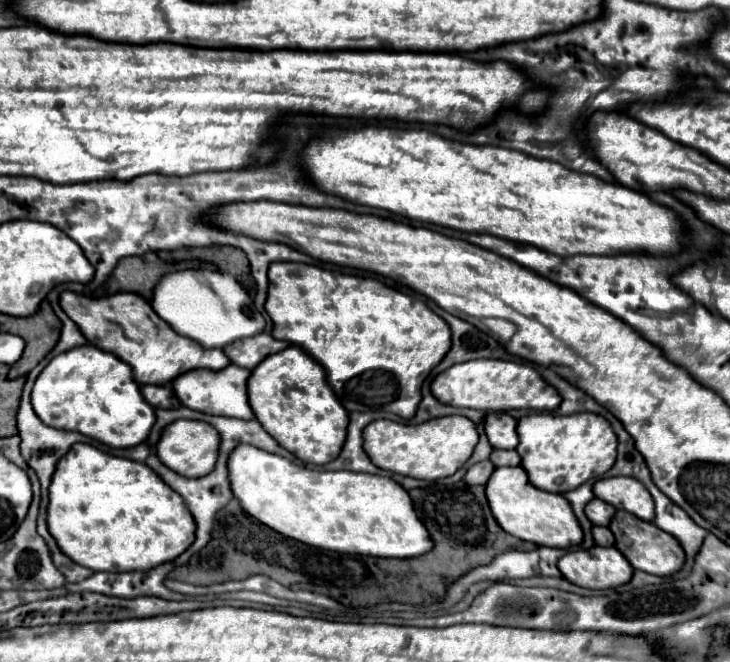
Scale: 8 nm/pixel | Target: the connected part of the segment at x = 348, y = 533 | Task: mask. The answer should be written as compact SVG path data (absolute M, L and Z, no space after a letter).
M238 445L236 449L232 449L232 453L228 457L228 477L230 477L230 489L232 489L234 497L240 501L240 507L250 517L254 517L256 521L260 521L260 523L268 525L270 529L282 533L284 537L296 539L296 541L306 543L310 547L328 549L328 551L336 551L336 553L356 553L356 555L372 555L372 557L400 557L400 559L418 557L418 555L424 555L424 553L428 553L432 549L432 539L430 539L428 531L422 527L420 519L416 519L416 511L412 511L412 499L410 499L410 495L406 493L406 489L400 483L396 483L390 477L370 475L370 473L356 473L356 471L316 471L316 469L306 469L306 467L294 465L292 461L288 461L288 459L284 459L280 455L262 451L262 449L254 447L254 445Z

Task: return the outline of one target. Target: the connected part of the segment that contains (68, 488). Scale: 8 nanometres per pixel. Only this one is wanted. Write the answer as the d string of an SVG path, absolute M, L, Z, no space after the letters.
M76 443L56 463L50 483L48 531L58 547L92 571L148 571L176 559L194 539L194 519L176 491L148 465Z

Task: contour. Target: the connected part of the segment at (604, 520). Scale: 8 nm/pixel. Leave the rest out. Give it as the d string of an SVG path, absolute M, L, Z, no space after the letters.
M592 499L592 501L584 507L586 517L588 517L594 525L604 525L604 527L610 523L614 511L616 511L616 509L614 509L612 505L604 503L602 499Z

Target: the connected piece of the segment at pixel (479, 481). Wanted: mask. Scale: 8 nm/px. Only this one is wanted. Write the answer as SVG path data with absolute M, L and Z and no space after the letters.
M480 461L476 465L472 465L466 475L464 475L464 483L468 485L484 485L488 481L488 477L492 475L494 465L490 461Z

